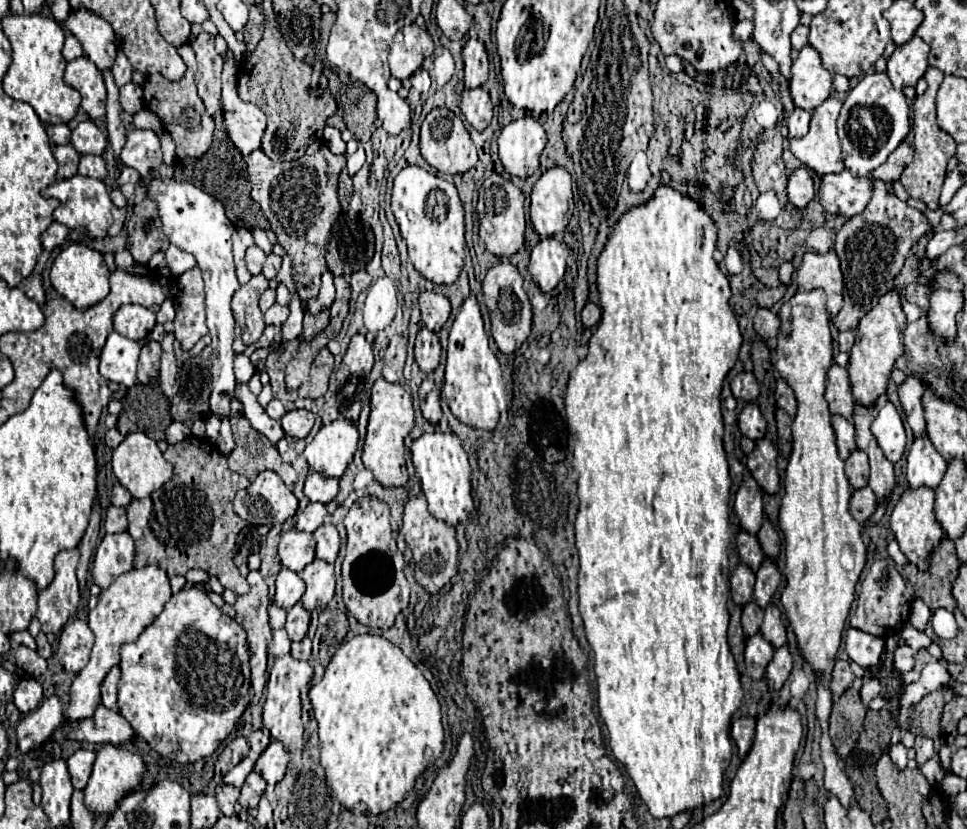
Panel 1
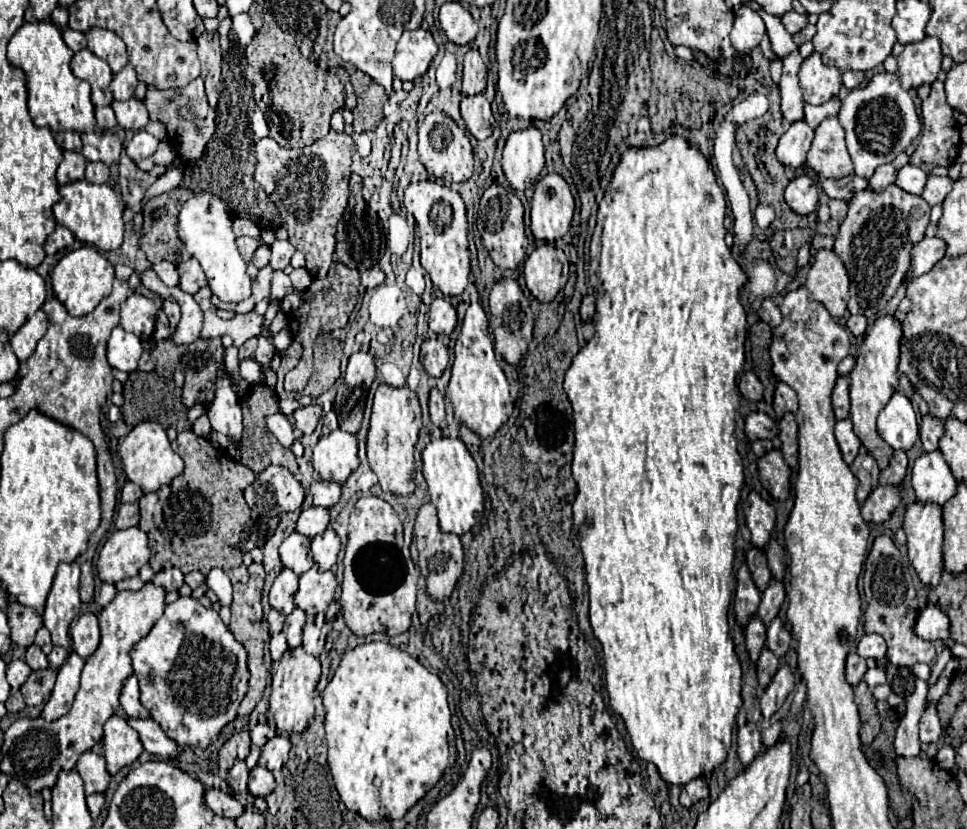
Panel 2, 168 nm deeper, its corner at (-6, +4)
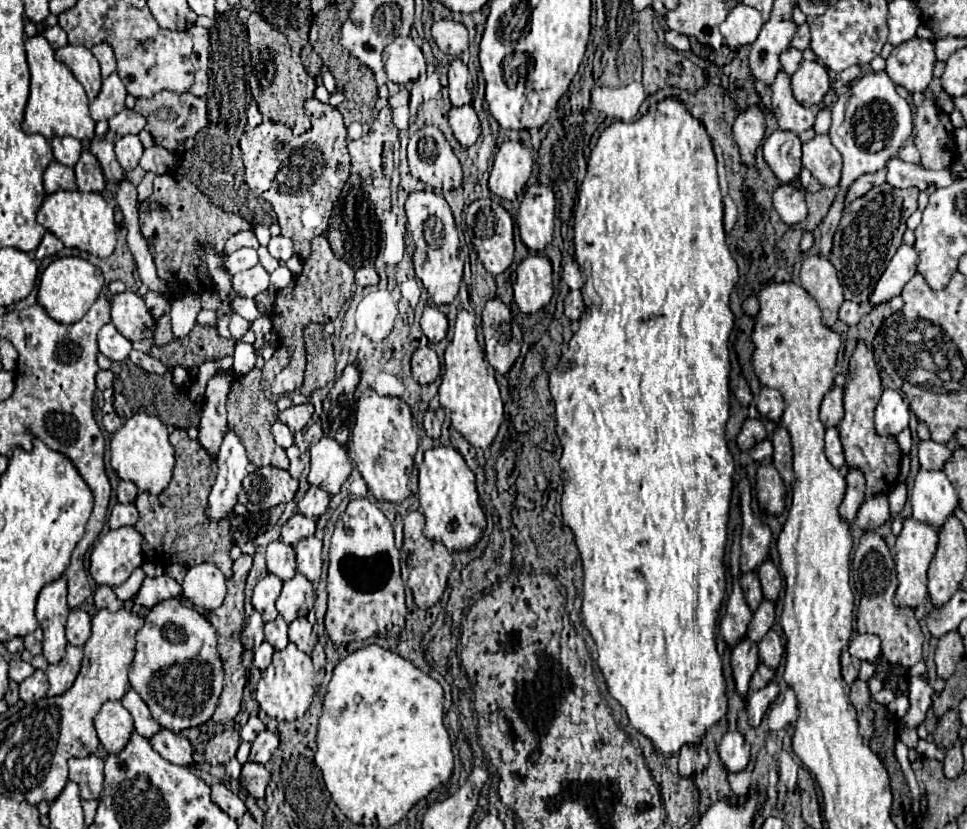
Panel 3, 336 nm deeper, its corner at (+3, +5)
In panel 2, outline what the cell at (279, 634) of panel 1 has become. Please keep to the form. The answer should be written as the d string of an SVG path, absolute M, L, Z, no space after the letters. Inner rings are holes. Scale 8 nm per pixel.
M283 633L273 635L273 637L271 637L271 643L269 643L269 649L271 649L271 659L277 661L277 659L279 659L287 649L289 649L285 635L283 635Z

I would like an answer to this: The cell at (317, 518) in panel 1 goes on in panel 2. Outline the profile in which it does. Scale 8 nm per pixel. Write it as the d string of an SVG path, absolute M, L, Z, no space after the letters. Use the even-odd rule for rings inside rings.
M309 507L309 509L301 511L295 531L313 539L315 535L323 533L327 529L327 525L329 525L329 511L323 507Z

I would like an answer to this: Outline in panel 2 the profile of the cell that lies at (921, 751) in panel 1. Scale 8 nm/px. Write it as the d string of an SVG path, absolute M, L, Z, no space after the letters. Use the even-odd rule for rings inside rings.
M925 705L921 721L919 721L919 739L923 743L935 743L941 735L941 723L937 717L935 705Z

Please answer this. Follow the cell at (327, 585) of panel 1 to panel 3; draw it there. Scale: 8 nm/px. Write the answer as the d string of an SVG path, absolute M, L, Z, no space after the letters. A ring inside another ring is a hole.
M296 574L294 578L284 582L282 594L276 600L276 608L286 622L292 622L298 616L306 616L316 600L316 584L312 584L306 576Z

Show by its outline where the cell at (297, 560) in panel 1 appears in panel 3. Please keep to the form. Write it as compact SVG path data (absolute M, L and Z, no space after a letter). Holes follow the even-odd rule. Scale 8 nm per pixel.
M274 540L268 544L266 564L270 574L276 574L282 580L290 580L296 574L296 552L282 540Z

